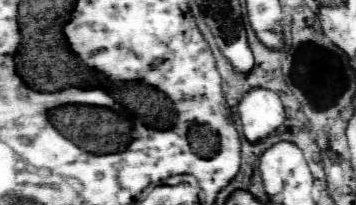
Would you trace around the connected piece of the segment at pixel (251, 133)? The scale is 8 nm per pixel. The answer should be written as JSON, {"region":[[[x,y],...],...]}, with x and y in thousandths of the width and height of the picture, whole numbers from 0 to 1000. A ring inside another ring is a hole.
{"region":[[[722,429],[688,459],[671,498],[671,576],[688,673],[699,693],[722,693],[795,605],[801,537],[772,449]]]}

